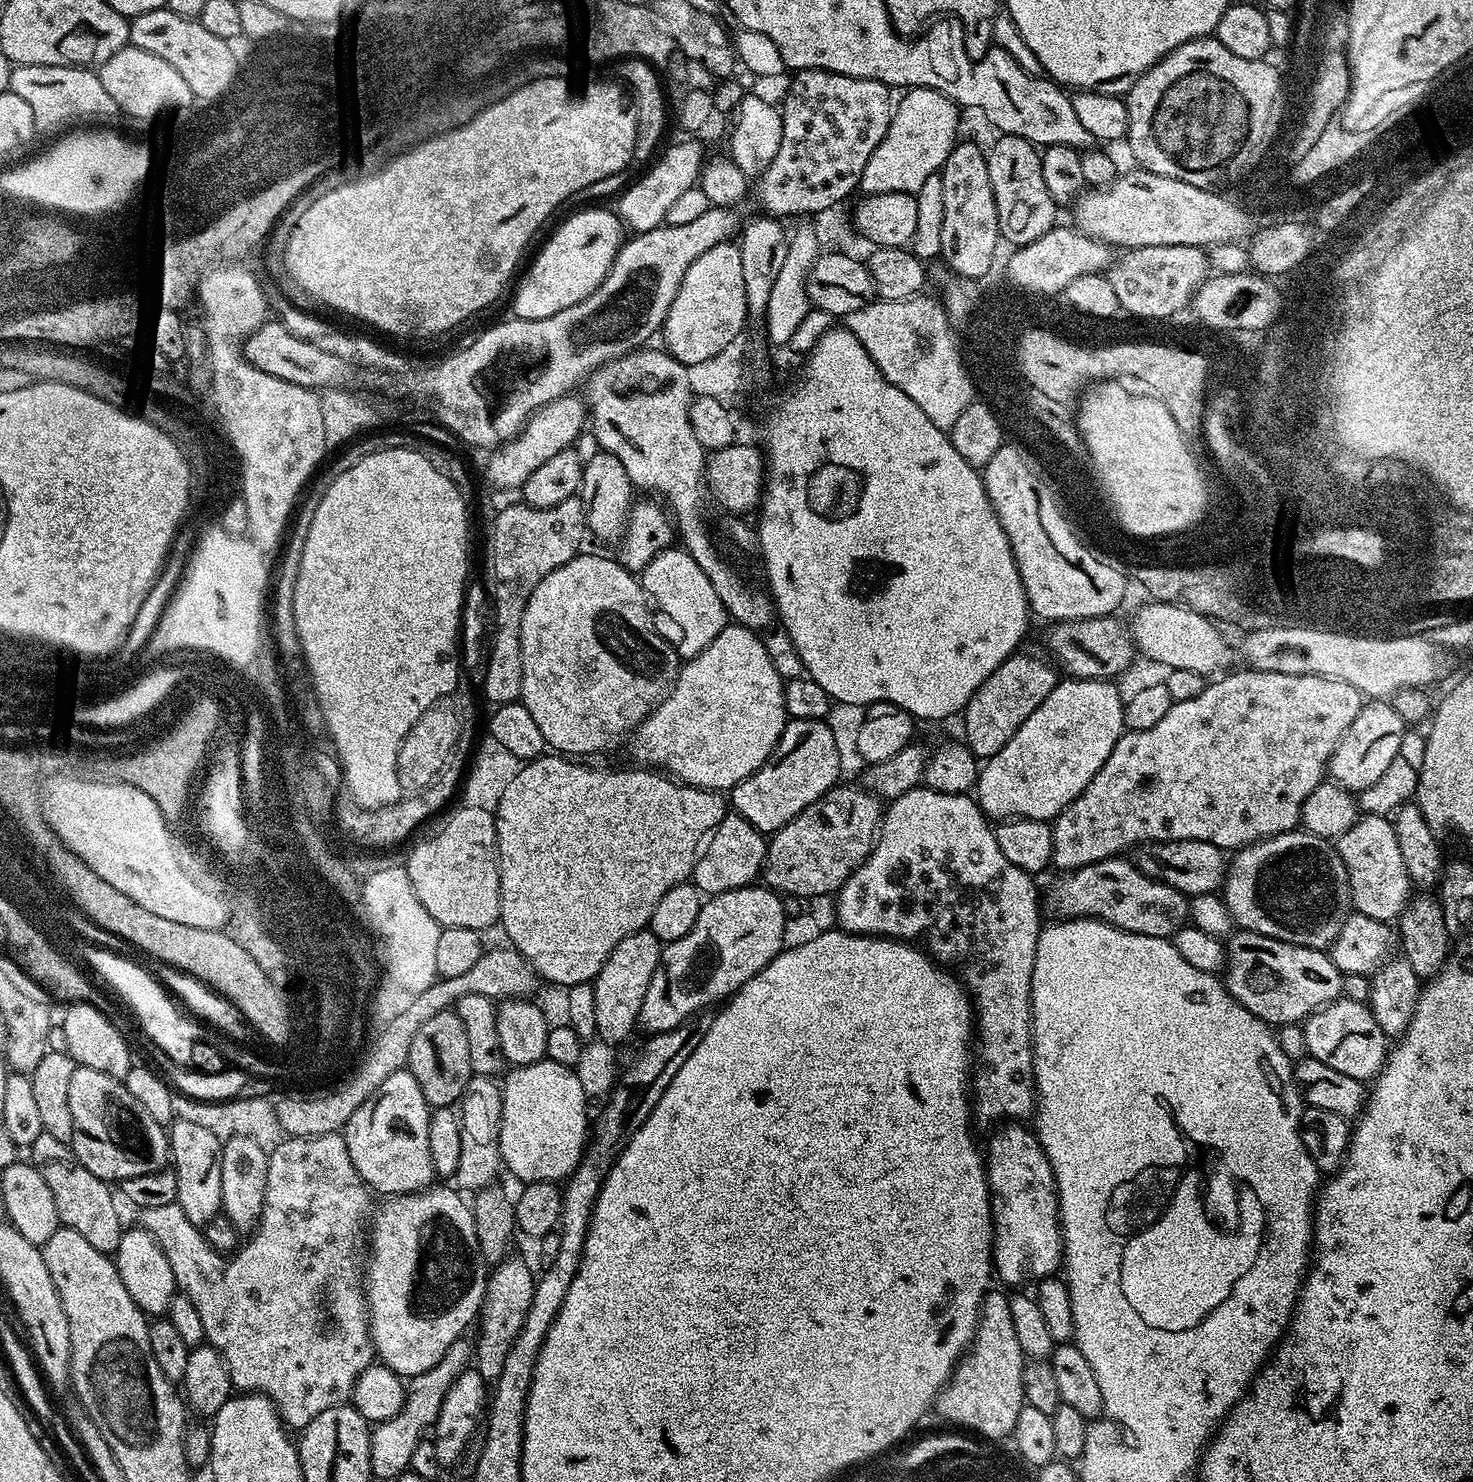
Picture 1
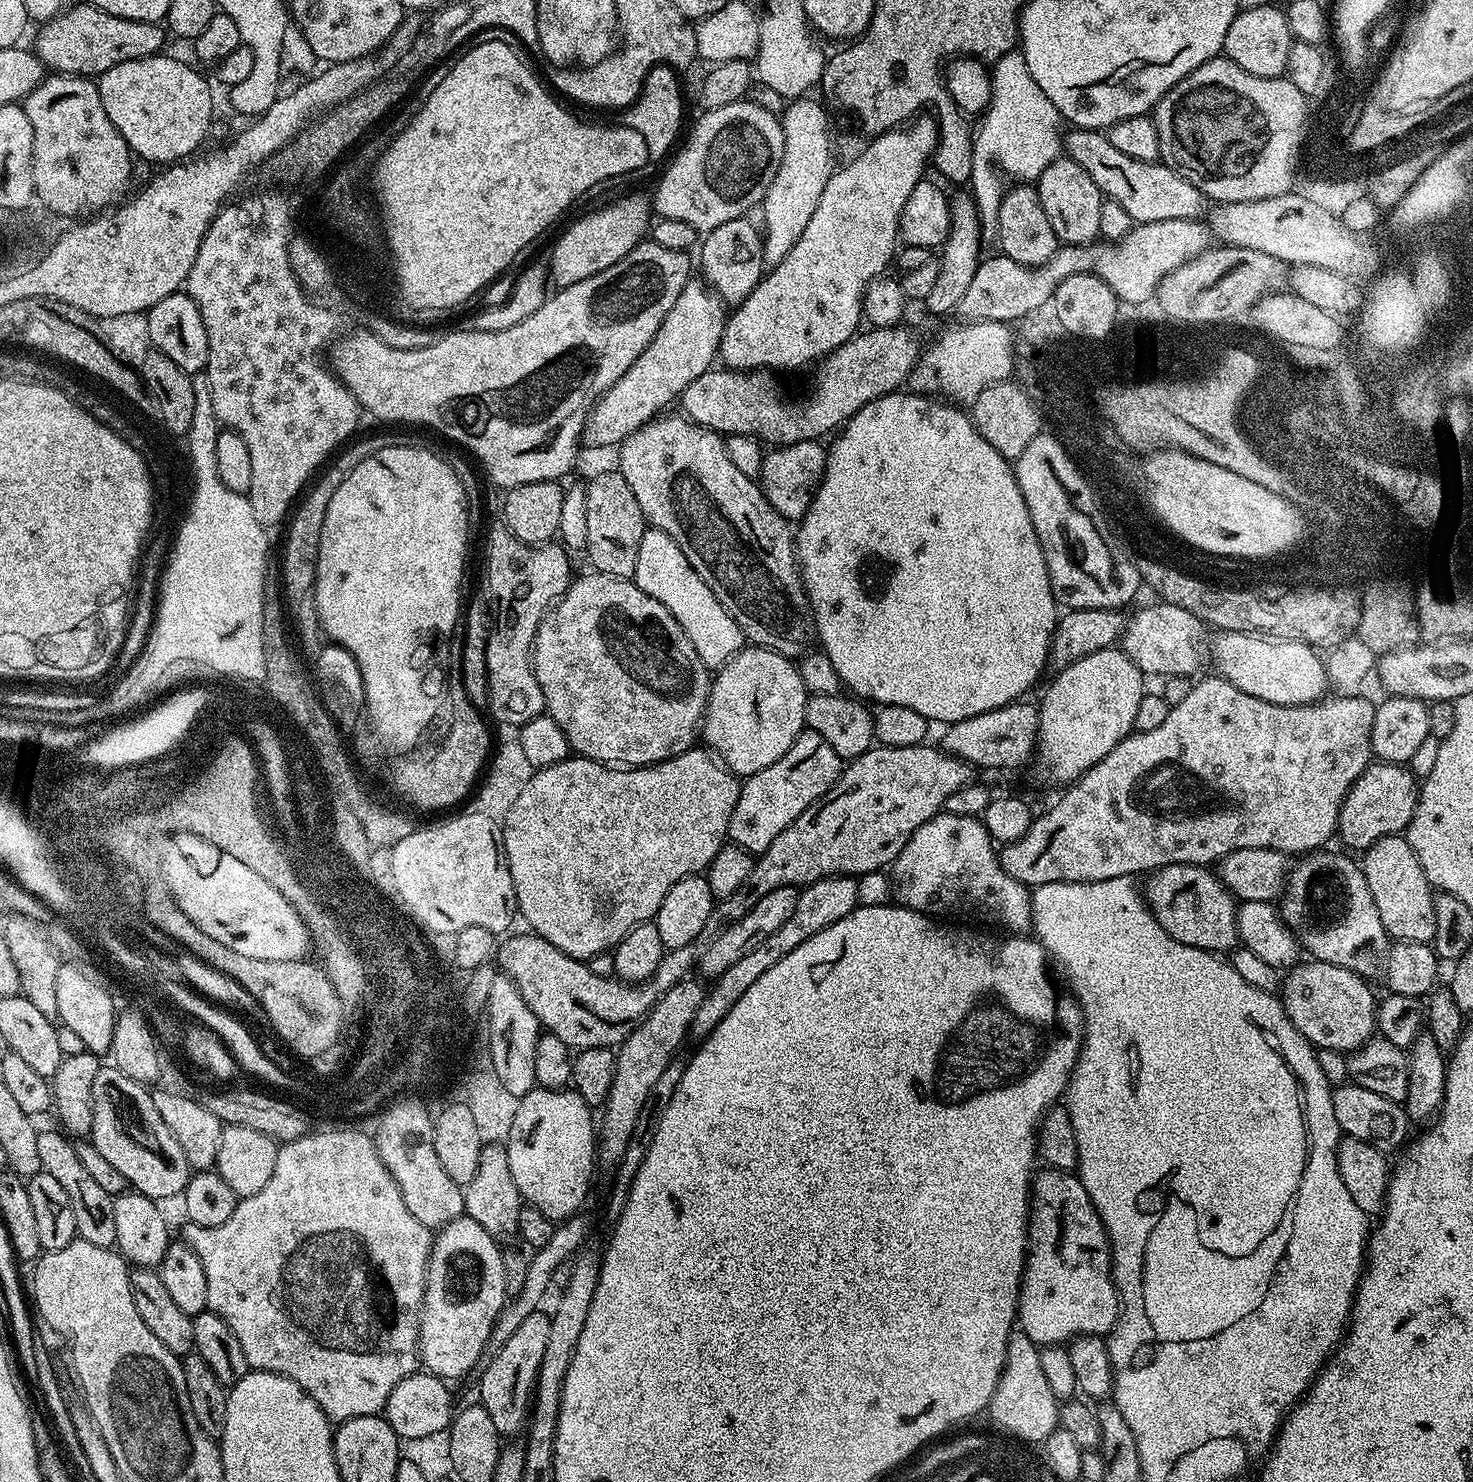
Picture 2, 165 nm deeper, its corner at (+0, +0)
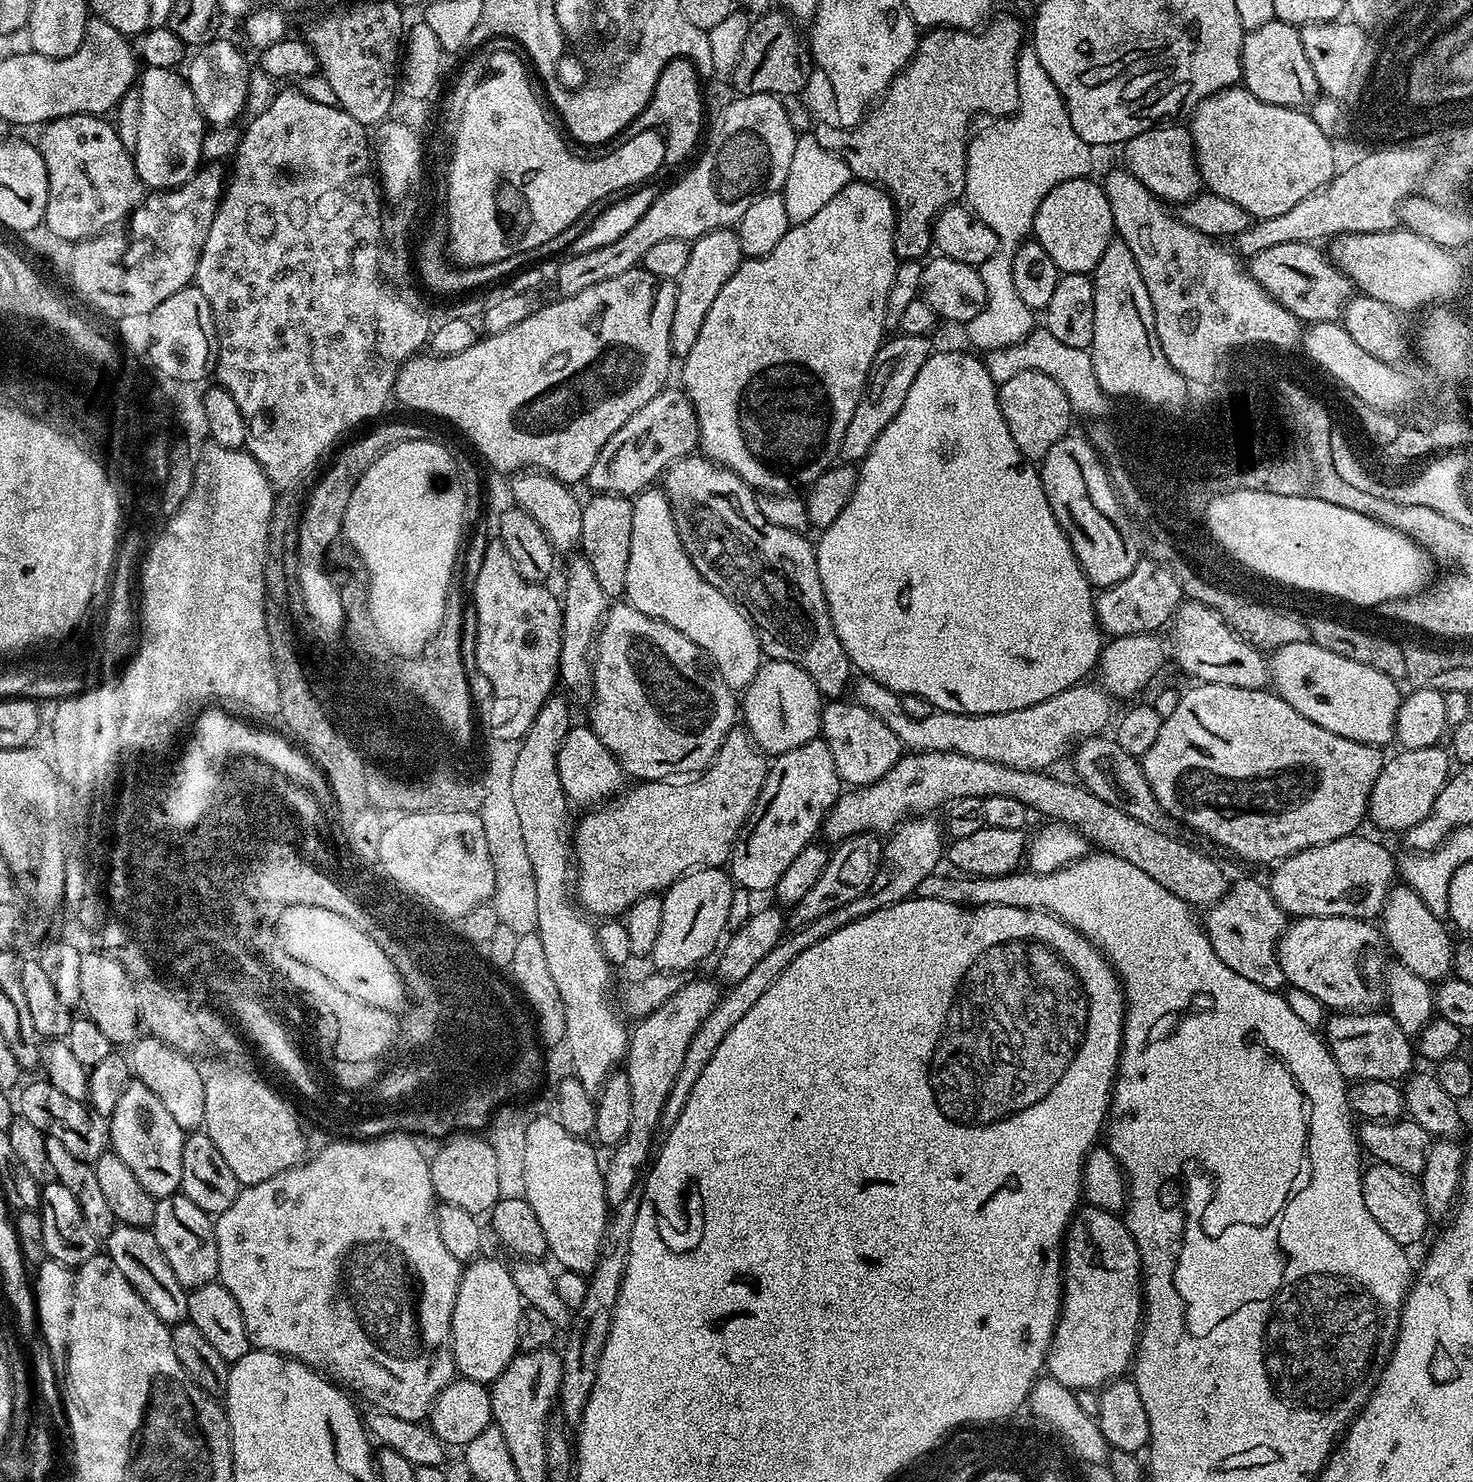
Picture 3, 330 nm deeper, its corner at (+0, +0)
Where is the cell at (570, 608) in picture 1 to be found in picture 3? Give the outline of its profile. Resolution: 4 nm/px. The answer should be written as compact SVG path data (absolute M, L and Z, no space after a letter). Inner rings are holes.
M627 602L613 603L609 607L608 613L604 615L604 623L600 625L598 651L592 660L591 692L592 709L588 712L587 727L591 728L594 734L598 734L598 739L602 742L602 746L606 746L606 750L610 750L610 754L614 754L614 758L620 764L620 769L629 777L636 776L632 778L640 782L645 780L688 778L693 774L703 772L715 760L717 754L720 753L720 747L726 738L726 734L730 734L730 730L737 727L738 724L737 693L726 686L726 682L721 676L716 675L715 671L710 667L708 657L700 651L700 647L694 642L690 642L690 638L686 638L686 634L674 630L674 626L670 626L658 618L650 618L646 614L642 614L642 610L634 610L634 606Z

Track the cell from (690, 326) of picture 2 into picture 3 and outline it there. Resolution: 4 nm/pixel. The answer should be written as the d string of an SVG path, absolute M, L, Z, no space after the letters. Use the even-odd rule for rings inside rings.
M732 228L710 230L691 241L691 245L690 258L686 258L686 266L676 279L674 322L670 322L672 355L676 358L683 358L690 350L690 346L694 346L698 330L702 330L702 322L706 322L706 314L710 314L714 298L718 298L718 290L722 290L726 282L730 282L730 278L742 263L740 243Z

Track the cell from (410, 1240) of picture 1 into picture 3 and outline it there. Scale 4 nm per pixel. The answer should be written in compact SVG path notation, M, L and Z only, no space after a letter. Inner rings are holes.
M484 1259L471 1261L460 1273L452 1315L452 1349L457 1373L465 1380L488 1386L518 1355L518 1322L522 1318L522 1301L518 1286L514 1286L509 1265L504 1265L500 1260Z

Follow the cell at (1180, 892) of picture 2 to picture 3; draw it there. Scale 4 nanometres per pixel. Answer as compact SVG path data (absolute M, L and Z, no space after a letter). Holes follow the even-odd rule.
M1233 879L1228 893L1218 902L1209 904L1203 915L1202 923L1214 954L1218 954L1218 958L1222 958L1222 962L1226 962L1226 966L1230 966L1234 974L1242 974L1242 978L1250 978L1250 982L1258 982L1258 986L1263 988L1280 990L1285 987L1284 971L1276 957L1276 944L1285 930L1286 914L1276 905L1261 881L1259 884L1256 880Z

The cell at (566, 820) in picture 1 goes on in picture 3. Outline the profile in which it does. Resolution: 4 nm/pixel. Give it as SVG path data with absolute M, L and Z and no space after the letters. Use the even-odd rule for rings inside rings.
M737 726L730 730L730 734L726 734L726 738L720 747L720 753L717 754L715 760L695 778L688 778L683 782L669 782L668 780L636 782L633 783L632 789L629 787L627 790L621 791L615 797L614 802L605 802L593 807L591 810L585 811L583 813L584 817L581 820L579 817L578 823L574 828L574 864L578 869L574 876L574 896L578 901L579 907L593 917L620 918L623 917L630 906L634 906L634 902L638 902L638 898L663 893L675 880L680 879L680 877L688 872L695 872L698 868L719 868L727 865L732 854L732 847L736 841L736 836L739 834L745 818L748 817L748 812L754 806L754 802L762 790L762 782L766 782L768 765L769 761L761 755L756 745L753 744L751 736L748 735L748 729L743 726Z

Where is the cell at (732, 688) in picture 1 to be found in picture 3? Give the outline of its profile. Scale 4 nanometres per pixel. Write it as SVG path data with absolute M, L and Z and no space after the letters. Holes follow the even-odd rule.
M768 660L761 663L758 674L748 684L742 692L742 724L748 729L753 744L761 753L775 758L781 756L783 752L794 750L806 742L817 739L820 736L820 709L822 707L822 697L820 686L798 666L790 662L781 660Z

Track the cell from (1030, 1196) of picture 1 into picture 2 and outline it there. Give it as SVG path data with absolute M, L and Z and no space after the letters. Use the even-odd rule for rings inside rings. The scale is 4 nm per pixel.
M1041 1167L1033 1175L1030 1185L1030 1211L1028 1214L1028 1254L1024 1276L1020 1280L1020 1306L1018 1309L1018 1328L1025 1332L1037 1346L1064 1346L1069 1342L1086 1336L1107 1337L1116 1321L1120 1318L1120 1294L1116 1290L1116 1283L1112 1280L1112 1244L1108 1240L1108 1231L1104 1229L1102 1218L1090 1198L1086 1194L1086 1186L1082 1186L1079 1175L1063 1172L1057 1168Z

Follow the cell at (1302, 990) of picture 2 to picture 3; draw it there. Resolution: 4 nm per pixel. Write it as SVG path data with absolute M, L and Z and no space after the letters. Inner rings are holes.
M1387 1011L1337 1012L1327 1017L1322 1029L1328 1048L1345 1081L1390 1080L1400 1082L1413 1071L1414 1044Z

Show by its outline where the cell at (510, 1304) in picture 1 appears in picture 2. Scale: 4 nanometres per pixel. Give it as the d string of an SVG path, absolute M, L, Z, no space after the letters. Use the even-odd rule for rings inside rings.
M537 1310L530 1314L507 1339L502 1350L483 1365L485 1368L480 1376L478 1402L484 1407L486 1414L490 1414L494 1430L498 1430L501 1437L516 1438L525 1431L530 1419L530 1401L534 1396L536 1375L542 1366L542 1350L546 1350L551 1321L552 1317L547 1311Z

